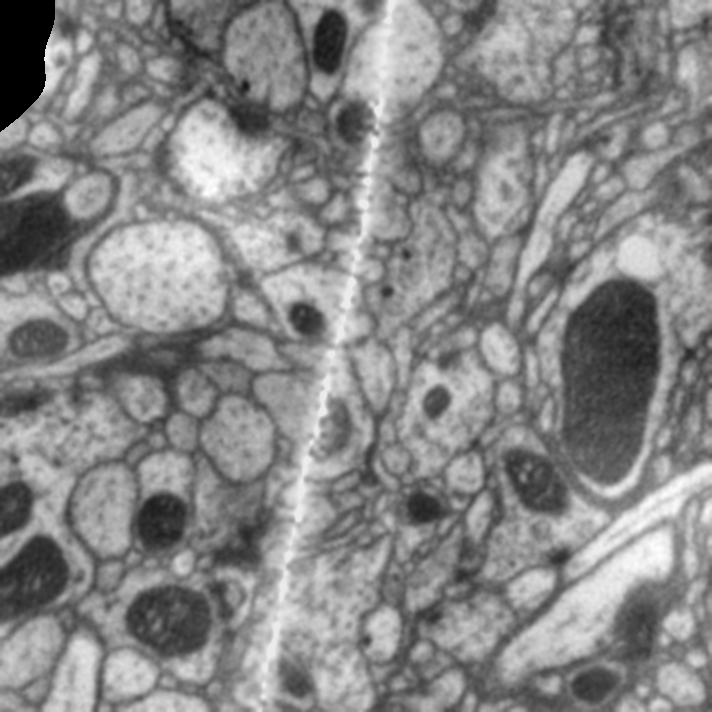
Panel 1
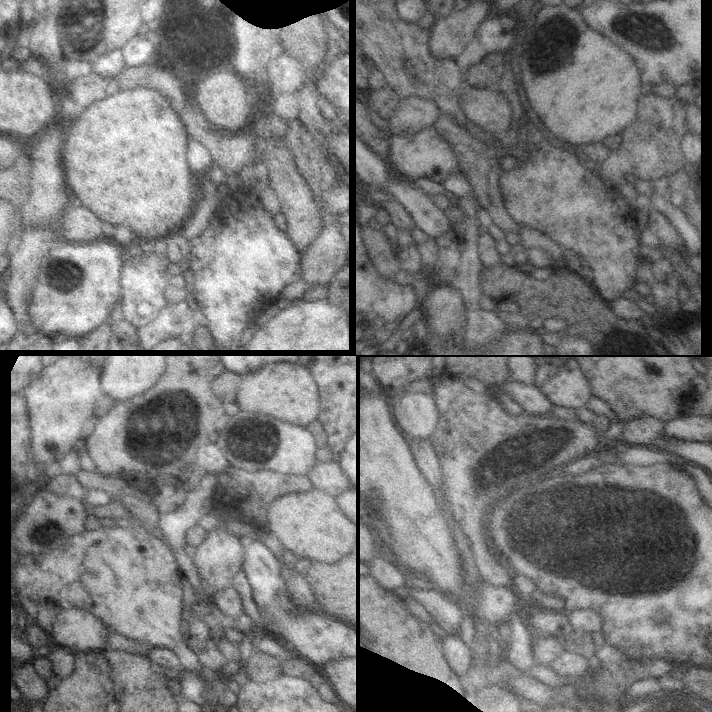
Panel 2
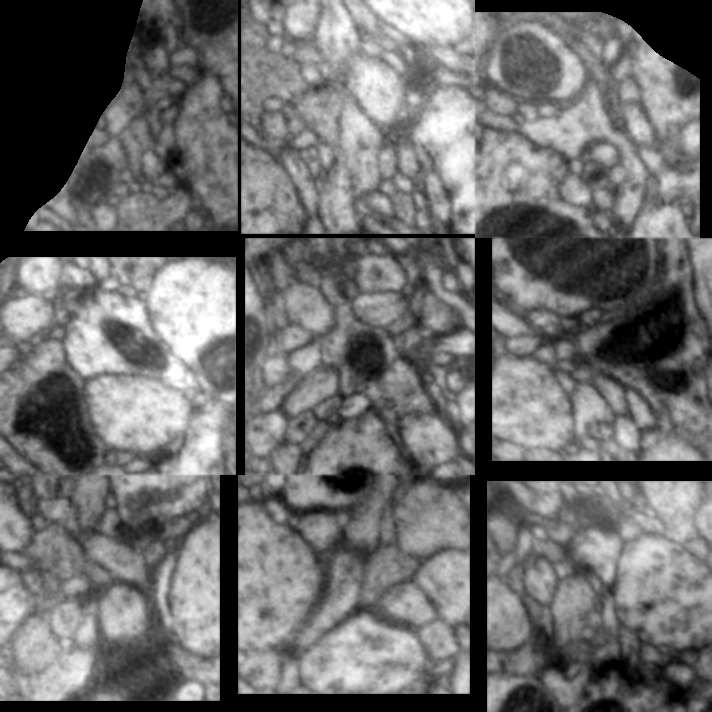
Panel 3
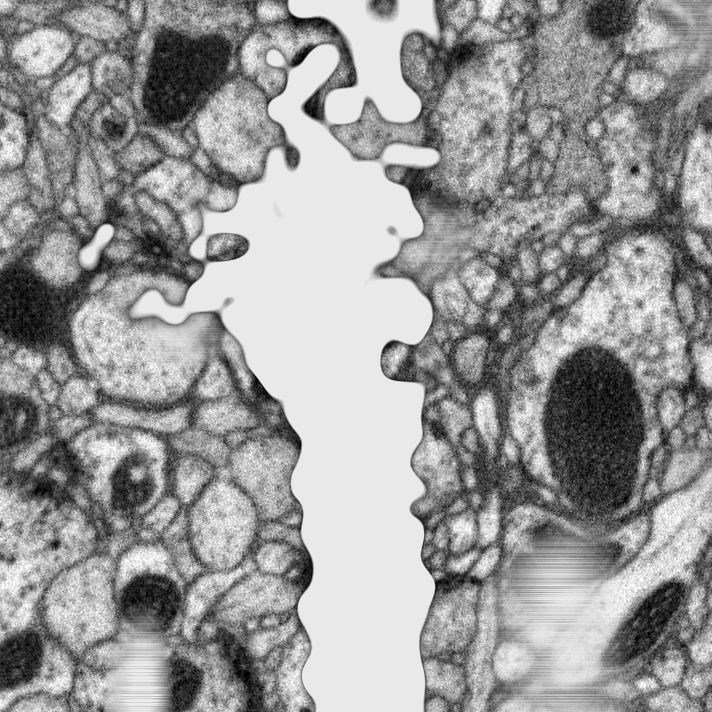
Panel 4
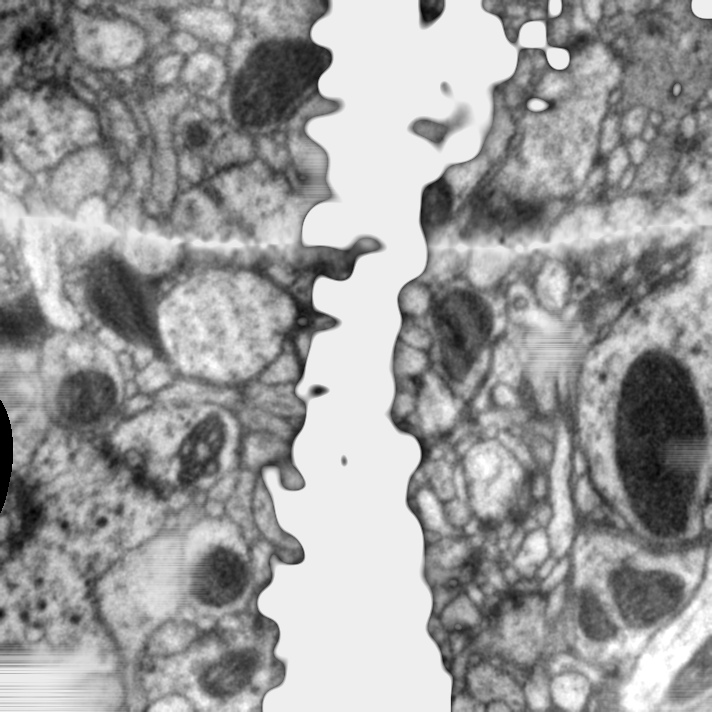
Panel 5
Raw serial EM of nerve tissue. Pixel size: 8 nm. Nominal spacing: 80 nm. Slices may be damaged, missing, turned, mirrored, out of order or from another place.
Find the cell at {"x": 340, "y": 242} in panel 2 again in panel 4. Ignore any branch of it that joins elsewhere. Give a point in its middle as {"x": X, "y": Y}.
{"x": 173, "y": 145}

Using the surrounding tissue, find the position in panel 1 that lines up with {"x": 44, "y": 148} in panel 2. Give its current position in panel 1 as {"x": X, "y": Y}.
{"x": 182, "y": 353}

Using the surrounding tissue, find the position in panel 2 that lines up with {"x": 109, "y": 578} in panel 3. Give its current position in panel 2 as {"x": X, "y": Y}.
{"x": 248, "y": 134}

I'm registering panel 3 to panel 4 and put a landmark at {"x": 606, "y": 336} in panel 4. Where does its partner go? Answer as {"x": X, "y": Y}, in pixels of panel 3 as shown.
{"x": 479, "y": 209}

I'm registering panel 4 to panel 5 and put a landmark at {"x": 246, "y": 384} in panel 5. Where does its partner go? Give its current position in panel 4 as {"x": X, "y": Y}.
{"x": 179, "y": 405}

